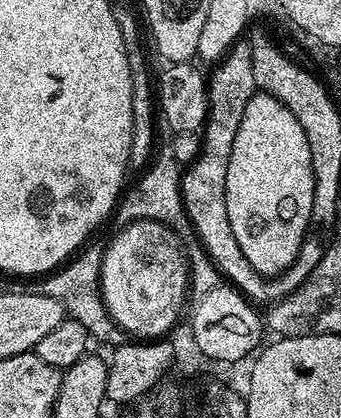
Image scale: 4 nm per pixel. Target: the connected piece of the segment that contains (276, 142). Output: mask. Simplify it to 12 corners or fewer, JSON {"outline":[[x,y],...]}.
{"outline":[[272,93],[245,105],[225,209],[257,273],[289,269],[315,170]]}

